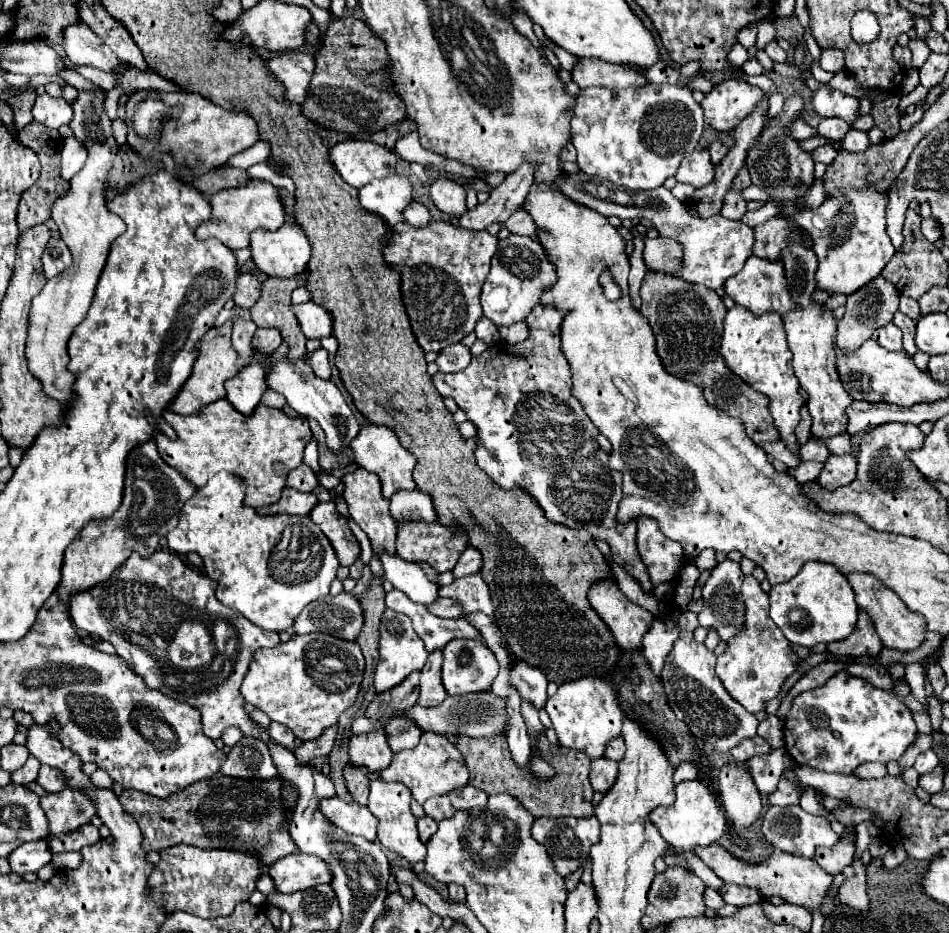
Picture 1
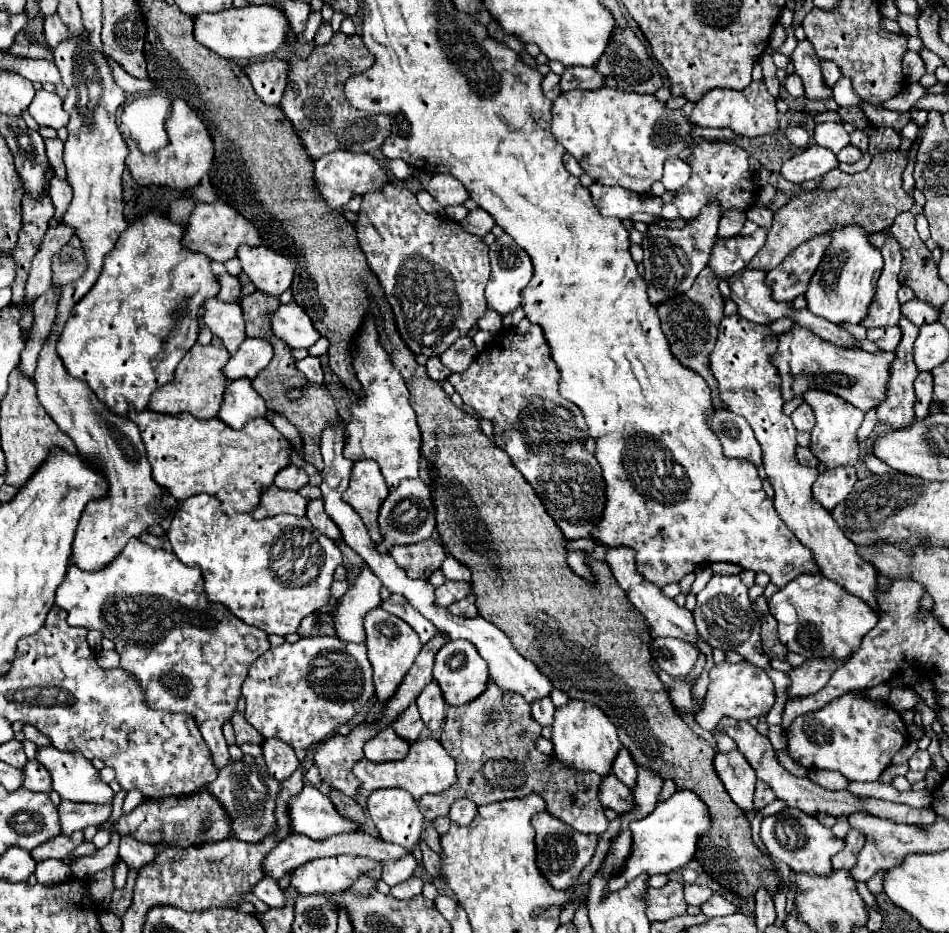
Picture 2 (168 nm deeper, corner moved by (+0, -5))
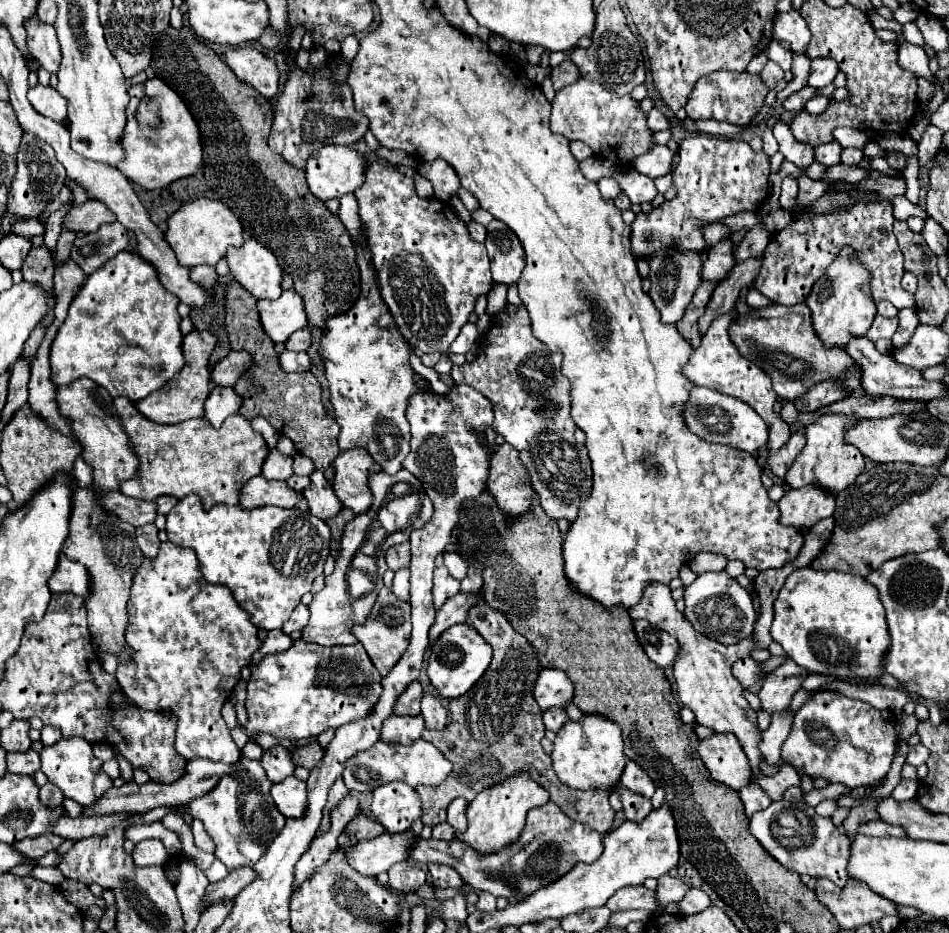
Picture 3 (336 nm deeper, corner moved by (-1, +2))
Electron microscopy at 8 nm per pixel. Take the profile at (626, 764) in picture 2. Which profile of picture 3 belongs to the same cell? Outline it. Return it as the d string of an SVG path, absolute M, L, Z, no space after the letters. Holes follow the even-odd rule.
M627 761L623 775L621 775L621 783L631 789L633 793L639 793L643 797L651 797L655 791L655 785L651 781L651 777L635 763L635 761Z

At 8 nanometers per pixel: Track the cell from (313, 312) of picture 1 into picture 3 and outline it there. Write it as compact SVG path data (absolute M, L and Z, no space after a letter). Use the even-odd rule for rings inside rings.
M293 289L283 291L279 299L273 301L263 299L257 305L259 305L259 315L263 315L261 317L263 329L275 343L285 343L295 331L307 325L303 297Z

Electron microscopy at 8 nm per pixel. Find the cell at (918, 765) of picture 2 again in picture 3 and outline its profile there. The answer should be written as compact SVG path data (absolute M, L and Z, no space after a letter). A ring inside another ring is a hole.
M915 745L915 747L909 747L909 755L907 755L907 763L917 767L917 765L923 765L929 757L929 749L925 749L925 745Z

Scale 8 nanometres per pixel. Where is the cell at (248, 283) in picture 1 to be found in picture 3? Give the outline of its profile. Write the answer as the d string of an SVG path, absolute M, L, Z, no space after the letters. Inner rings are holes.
M199 265L199 267L193 267L191 269L191 279L193 281L199 281L201 285L205 285L207 289L215 287L219 283L219 275L215 271L215 267L211 265Z

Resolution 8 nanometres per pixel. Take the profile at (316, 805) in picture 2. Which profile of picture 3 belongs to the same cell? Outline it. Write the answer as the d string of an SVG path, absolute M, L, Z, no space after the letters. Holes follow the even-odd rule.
M287 777L271 787L271 797L285 817L303 817L307 803L307 785L297 777Z

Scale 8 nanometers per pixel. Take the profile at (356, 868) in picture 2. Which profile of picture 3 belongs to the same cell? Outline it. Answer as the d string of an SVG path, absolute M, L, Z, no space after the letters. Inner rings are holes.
M411 831L391 835L383 833L375 839L363 839L351 847L341 847L345 853L345 861L363 877L377 877L379 873L387 873L391 865L405 861L409 855L409 847L413 845L415 835Z

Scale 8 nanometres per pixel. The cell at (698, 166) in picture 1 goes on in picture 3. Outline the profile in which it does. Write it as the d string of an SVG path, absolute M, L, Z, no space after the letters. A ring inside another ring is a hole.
M657 145L657 149L651 149L649 153L635 157L633 167L635 167L635 171L639 171L651 179L657 179L657 177L665 177L673 171L673 157L675 157L675 151L671 151L667 145Z

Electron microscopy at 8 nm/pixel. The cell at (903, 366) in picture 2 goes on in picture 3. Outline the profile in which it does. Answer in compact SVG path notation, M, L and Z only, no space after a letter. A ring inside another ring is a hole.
M901 309L901 311L899 311L899 329L897 329L895 335L891 337L893 347L895 347L895 349L901 349L901 345L907 345L909 339L913 337L917 325L919 325L919 319L917 319L915 311L913 311L913 309Z

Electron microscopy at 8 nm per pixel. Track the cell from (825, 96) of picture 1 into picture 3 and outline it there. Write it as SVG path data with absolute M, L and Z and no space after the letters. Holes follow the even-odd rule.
M787 11L787 13L779 13L775 17L773 39L789 41L791 51L803 55L807 45L809 45L809 41L811 41L811 33L807 29L805 19L797 11Z

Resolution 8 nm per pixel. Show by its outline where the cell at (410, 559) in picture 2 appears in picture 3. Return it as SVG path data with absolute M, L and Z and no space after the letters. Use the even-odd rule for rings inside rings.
M401 543L401 545L393 545L387 549L385 553L387 559L387 567L393 571L399 571L403 567L409 567L411 561L411 553L409 553L409 543Z

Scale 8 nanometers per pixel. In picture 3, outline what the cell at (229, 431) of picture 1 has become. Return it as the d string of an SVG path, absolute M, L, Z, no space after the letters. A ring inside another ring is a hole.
M117 397L115 409L141 463L139 477L135 481L121 483L121 491L129 497L157 499L159 495L173 495L183 499L189 493L195 493L201 497L205 509L219 503L239 505L243 485L251 477L261 475L269 447L265 439L251 427L251 421L241 417L241 413L231 415L221 429L215 429L209 425L209 421L205 421L205 417L189 419L177 425L155 423L145 419L145 415L141 415L135 403L131 403L127 397Z

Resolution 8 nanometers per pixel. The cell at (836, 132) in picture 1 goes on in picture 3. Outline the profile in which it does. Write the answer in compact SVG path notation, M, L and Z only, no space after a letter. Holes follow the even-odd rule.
M837 127L833 129L833 139L841 145L841 147L861 147L869 141L867 135L863 135L859 129L853 129L853 127Z

